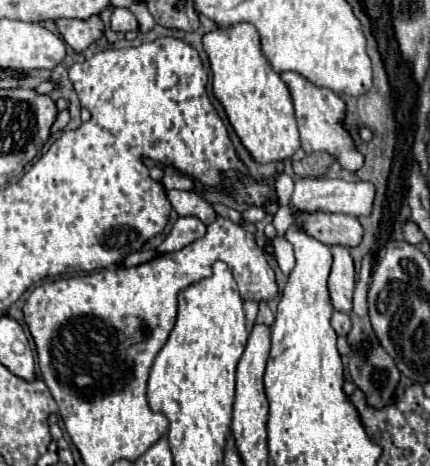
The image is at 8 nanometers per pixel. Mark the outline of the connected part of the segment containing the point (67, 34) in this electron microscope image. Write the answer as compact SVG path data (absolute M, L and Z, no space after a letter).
M90 16L88 20L74 20L74 22L72 20L66 22L66 18L60 18L60 20L54 20L54 24L65 43L78 52L86 50L97 41L102 36L102 28L104 28L104 22L100 16Z

